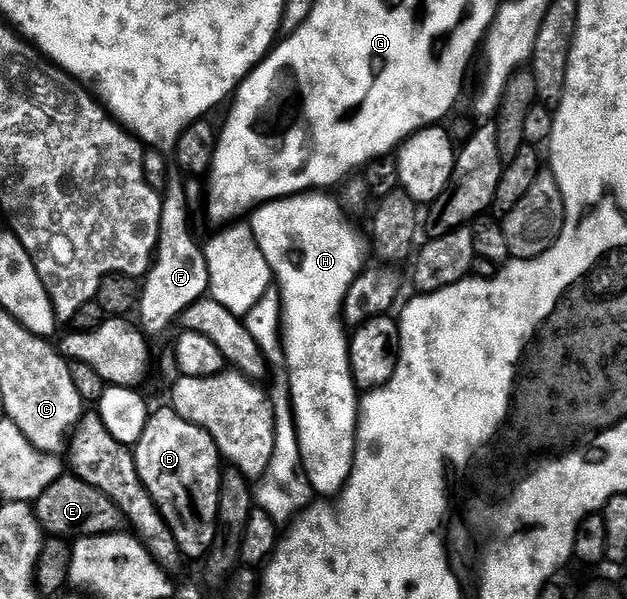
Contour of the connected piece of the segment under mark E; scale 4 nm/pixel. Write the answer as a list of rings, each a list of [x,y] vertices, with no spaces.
[[[71,472],[54,480],[54,484],[50,484],[50,488],[46,488],[46,492],[42,492],[40,499],[35,502],[34,509],[45,535],[65,540],[114,534],[126,522],[124,513],[110,496],[106,496],[106,492],[94,488],[86,480]]]

